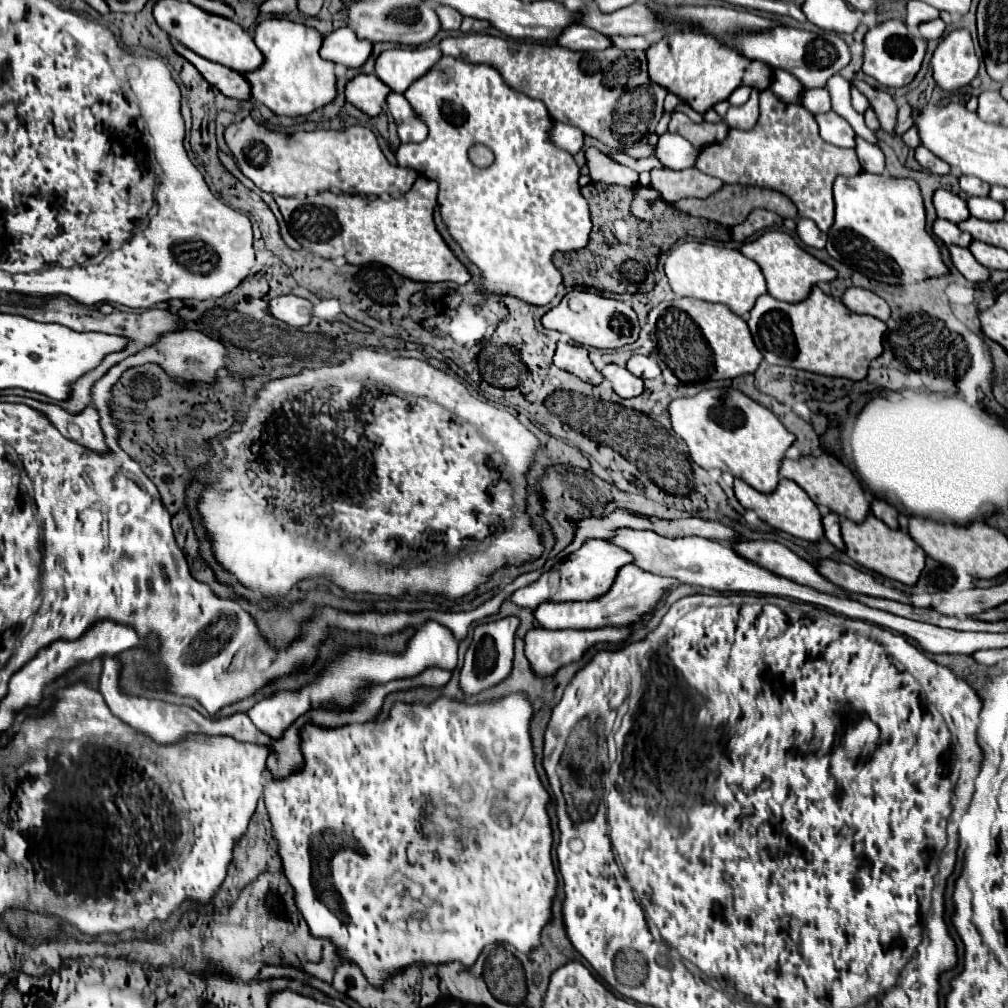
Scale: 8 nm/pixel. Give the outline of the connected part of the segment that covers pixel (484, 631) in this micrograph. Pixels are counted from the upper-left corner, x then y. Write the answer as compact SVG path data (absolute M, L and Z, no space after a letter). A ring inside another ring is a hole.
M503 618L489 624L479 624L473 630L471 646L465 654L465 664L461 668L459 676L459 688L467 696L475 696L491 686L497 686L501 680L505 680L513 670L513 644L515 644L515 630L519 626L517 618Z

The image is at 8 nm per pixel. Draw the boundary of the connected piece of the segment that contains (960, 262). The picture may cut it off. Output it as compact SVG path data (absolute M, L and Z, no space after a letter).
M949 246L953 264L957 266L957 270L971 282L985 282L989 280L989 270L985 266L981 266L973 254L969 252L969 248L961 248L961 246Z

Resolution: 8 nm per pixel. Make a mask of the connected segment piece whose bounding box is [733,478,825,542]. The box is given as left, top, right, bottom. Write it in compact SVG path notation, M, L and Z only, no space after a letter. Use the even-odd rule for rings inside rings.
M783 478L779 482L777 490L771 492L771 494L761 494L761 492L753 490L749 484L745 484L743 480L735 480L733 488L735 488L735 496L737 496L739 504L747 510L753 510L769 526L773 526L777 530L783 530L783 532L787 532L795 538L807 540L807 542L819 542L819 540L825 538L819 508L813 502L809 502L809 496L795 482L789 482L789 480Z

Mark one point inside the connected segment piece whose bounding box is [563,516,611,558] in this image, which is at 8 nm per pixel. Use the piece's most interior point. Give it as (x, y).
(591, 528)

